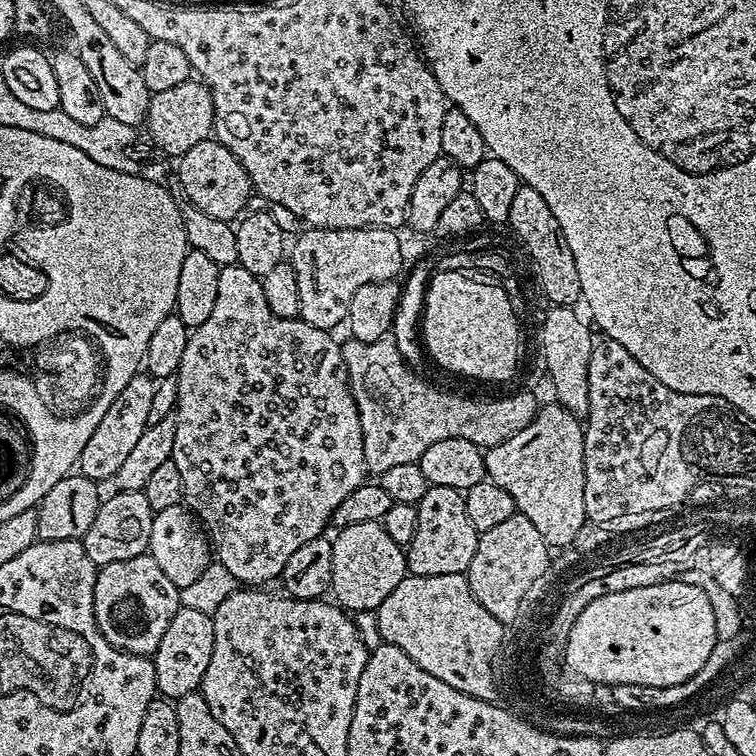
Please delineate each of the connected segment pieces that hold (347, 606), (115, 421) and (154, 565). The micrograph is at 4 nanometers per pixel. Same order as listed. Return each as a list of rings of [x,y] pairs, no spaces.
[[[358,522],[358,526],[346,526],[335,533],[334,574],[331,595],[335,603],[349,613],[375,612],[386,602],[390,590],[409,575],[408,557],[405,549],[384,529],[380,522]]]
[[[137,374],[126,382],[122,394],[110,402],[110,410],[102,414],[102,422],[94,426],[94,434],[90,434],[86,446],[82,446],[82,454],[78,461],[79,475],[97,482],[111,481],[116,471],[122,466],[124,459],[131,453],[137,444],[138,438],[148,429],[146,417],[149,415],[149,407],[154,402],[154,390],[156,380],[147,374]]]
[[[150,555],[126,558],[126,562],[110,562],[96,573],[94,582],[94,618],[96,628],[114,646],[123,652],[151,657],[170,626],[170,618],[180,608],[180,589],[162,574],[158,562]]]

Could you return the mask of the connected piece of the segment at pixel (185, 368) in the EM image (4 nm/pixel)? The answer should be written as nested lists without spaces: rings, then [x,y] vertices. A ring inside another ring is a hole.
[[[226,264],[218,274],[218,299],[214,301],[214,310],[210,318],[202,322],[202,326],[191,329],[188,333],[186,350],[182,353],[180,369],[175,374],[178,398],[174,415],[174,450],[171,460],[178,466],[178,474],[182,474],[183,503],[194,513],[197,520],[206,529],[215,559],[236,581],[246,586],[263,585],[263,580],[272,580],[283,573],[286,558],[298,550],[310,538],[325,535],[334,510],[339,503],[358,490],[366,482],[369,475],[368,463],[362,450],[362,422],[358,418],[358,406],[352,397],[352,387],[348,381],[348,371],[344,365],[344,350],[331,331],[310,326],[302,319],[282,318],[270,310],[266,303],[266,294],[262,294],[261,277],[250,274],[240,264]]]

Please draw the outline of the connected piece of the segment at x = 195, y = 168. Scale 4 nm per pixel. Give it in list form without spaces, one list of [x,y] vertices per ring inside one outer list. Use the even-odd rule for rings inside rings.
[[[215,138],[198,142],[198,146],[190,146],[190,150],[186,150],[183,156],[179,157],[178,164],[180,188],[184,191],[183,199],[188,200],[198,210],[202,210],[202,214],[232,222],[249,207],[248,199],[253,199],[254,196],[250,178],[242,162]]]

